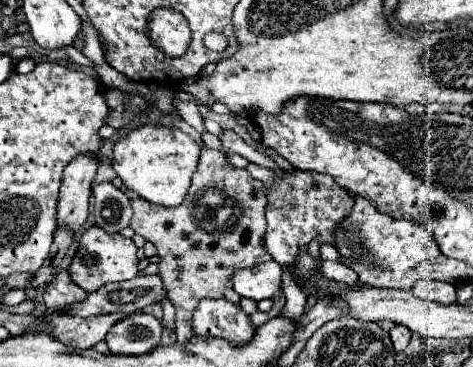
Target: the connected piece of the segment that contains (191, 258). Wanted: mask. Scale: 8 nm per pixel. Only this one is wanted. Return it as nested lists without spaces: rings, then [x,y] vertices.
[[[203,148],[199,158],[199,168],[193,174],[193,184],[187,192],[187,198],[177,208],[165,208],[151,204],[143,198],[135,198],[131,228],[135,234],[141,234],[145,240],[153,242],[159,254],[159,276],[167,286],[167,296],[177,310],[177,342],[189,342],[195,332],[191,330],[191,314],[203,298],[221,298],[227,288],[231,288],[231,274],[241,268],[251,268],[271,260],[271,254],[265,250],[265,204],[263,184],[255,180],[247,170],[235,168],[227,162],[225,152]]]

